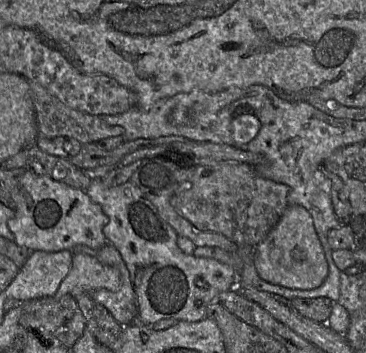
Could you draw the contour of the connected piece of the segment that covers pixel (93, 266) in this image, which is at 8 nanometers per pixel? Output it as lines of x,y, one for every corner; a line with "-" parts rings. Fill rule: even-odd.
74,253
69,273
61,282
54,297
71,294
92,293
99,289
116,292
121,288
118,269
101,264
95,257

